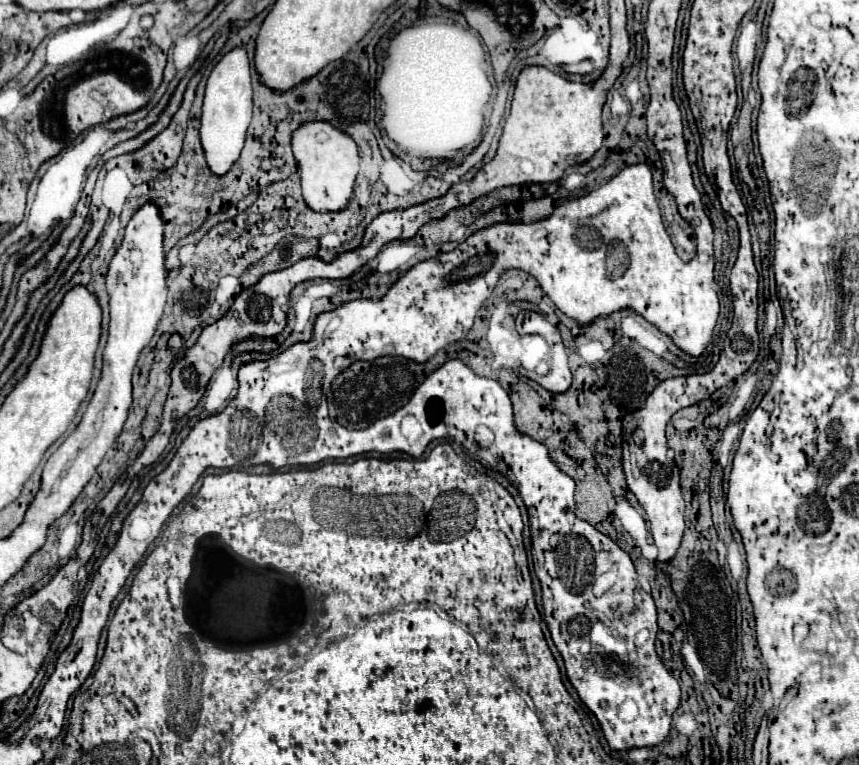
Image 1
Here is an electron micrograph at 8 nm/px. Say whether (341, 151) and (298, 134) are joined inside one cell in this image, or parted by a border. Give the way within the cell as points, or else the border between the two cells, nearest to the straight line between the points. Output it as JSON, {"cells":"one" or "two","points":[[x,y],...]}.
{"cells":"one","points":[[337,154]]}

